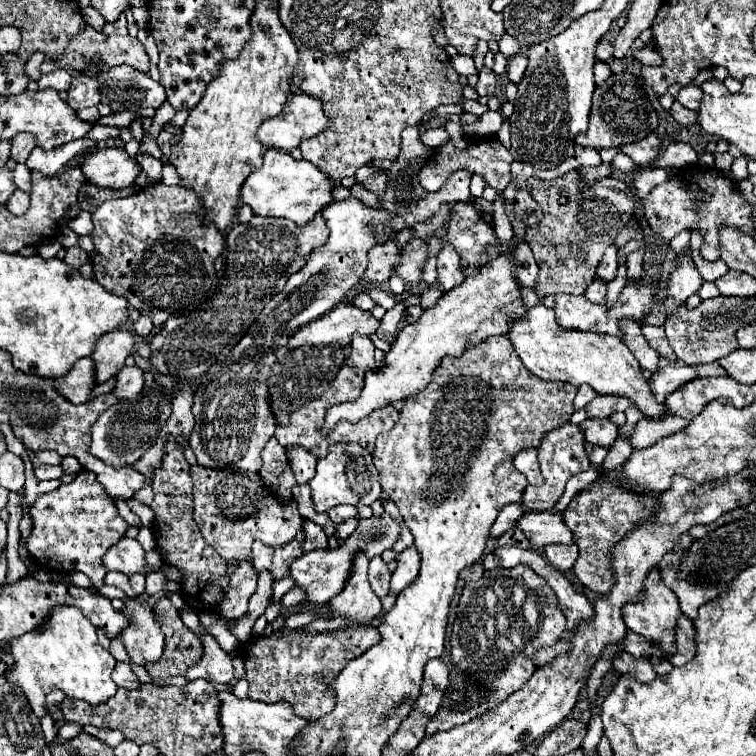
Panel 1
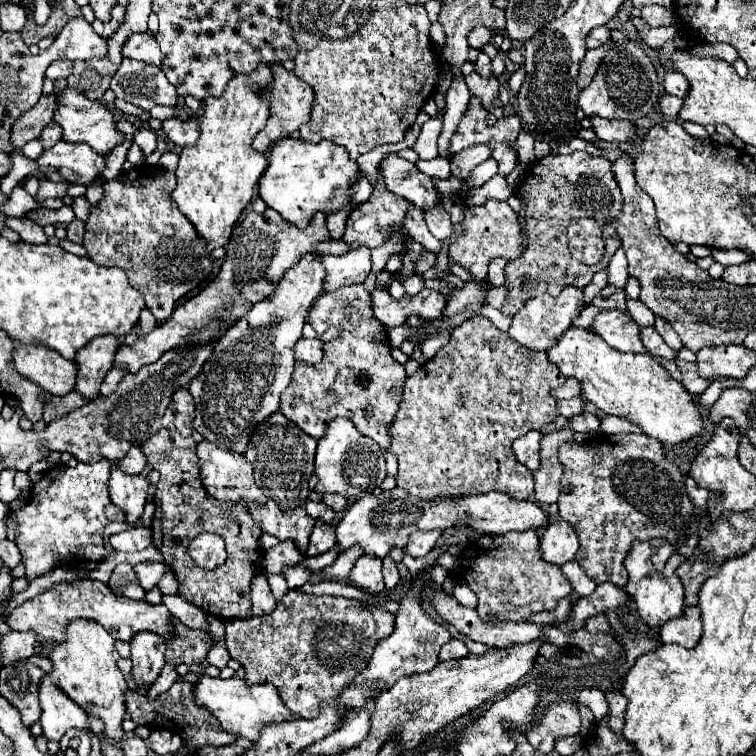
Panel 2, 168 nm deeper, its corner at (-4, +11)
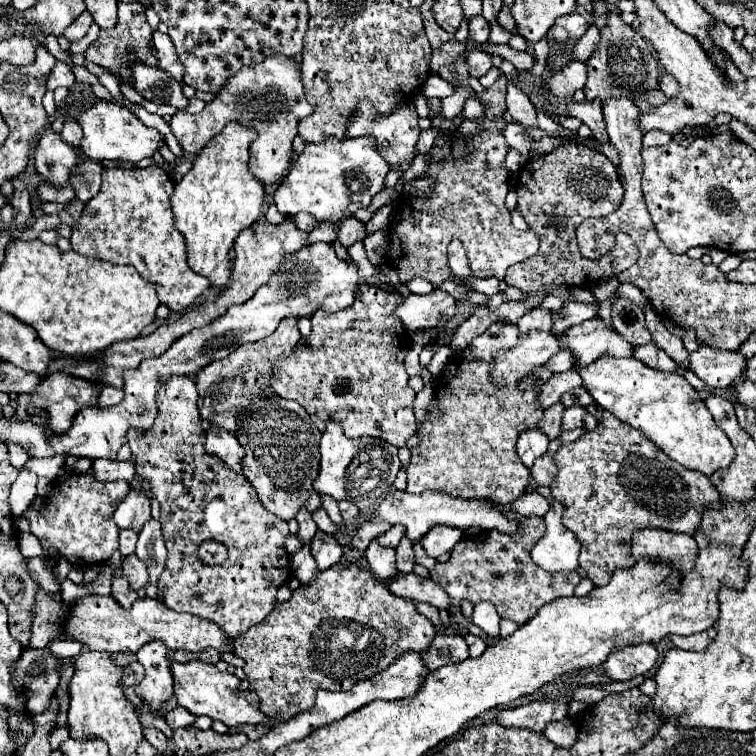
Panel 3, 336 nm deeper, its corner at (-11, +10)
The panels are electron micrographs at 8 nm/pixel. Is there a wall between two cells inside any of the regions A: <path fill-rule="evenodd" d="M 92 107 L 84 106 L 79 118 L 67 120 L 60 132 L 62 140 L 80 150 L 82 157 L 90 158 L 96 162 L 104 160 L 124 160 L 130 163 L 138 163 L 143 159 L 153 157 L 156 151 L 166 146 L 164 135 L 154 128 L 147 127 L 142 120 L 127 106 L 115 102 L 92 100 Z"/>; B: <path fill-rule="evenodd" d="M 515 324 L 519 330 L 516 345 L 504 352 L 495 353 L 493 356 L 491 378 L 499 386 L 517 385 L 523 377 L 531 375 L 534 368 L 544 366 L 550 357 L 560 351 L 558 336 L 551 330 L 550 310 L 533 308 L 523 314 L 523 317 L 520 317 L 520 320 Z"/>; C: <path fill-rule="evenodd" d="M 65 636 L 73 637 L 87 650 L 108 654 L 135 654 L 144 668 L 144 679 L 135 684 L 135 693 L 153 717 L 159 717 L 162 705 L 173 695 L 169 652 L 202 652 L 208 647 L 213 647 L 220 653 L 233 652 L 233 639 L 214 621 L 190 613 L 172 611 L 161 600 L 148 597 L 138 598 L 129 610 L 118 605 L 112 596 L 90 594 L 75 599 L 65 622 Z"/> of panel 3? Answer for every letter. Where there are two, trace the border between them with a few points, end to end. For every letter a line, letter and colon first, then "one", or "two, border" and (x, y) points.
A: two, border (77, 121), (82, 132), (79, 149)
B: one
C: two, border (169, 651), (159, 640), (152, 640), (144, 644), (135, 654)

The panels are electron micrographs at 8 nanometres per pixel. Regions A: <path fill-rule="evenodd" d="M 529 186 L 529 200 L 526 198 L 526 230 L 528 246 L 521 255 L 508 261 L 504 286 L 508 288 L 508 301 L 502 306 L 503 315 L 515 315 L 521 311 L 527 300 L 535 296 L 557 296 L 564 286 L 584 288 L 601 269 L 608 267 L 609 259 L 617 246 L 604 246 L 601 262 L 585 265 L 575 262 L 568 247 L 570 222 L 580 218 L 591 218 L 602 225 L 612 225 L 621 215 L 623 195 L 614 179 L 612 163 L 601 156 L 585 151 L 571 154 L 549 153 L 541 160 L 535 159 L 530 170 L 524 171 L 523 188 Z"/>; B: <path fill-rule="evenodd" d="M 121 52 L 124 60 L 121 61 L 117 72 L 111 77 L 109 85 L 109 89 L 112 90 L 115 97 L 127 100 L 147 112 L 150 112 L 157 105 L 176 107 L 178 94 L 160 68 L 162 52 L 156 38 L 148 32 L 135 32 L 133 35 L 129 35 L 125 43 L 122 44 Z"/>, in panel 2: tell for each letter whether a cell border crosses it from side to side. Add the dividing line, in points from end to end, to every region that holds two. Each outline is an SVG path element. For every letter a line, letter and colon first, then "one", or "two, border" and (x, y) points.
A: one
B: two, border (124, 58), (138, 59), (159, 67)

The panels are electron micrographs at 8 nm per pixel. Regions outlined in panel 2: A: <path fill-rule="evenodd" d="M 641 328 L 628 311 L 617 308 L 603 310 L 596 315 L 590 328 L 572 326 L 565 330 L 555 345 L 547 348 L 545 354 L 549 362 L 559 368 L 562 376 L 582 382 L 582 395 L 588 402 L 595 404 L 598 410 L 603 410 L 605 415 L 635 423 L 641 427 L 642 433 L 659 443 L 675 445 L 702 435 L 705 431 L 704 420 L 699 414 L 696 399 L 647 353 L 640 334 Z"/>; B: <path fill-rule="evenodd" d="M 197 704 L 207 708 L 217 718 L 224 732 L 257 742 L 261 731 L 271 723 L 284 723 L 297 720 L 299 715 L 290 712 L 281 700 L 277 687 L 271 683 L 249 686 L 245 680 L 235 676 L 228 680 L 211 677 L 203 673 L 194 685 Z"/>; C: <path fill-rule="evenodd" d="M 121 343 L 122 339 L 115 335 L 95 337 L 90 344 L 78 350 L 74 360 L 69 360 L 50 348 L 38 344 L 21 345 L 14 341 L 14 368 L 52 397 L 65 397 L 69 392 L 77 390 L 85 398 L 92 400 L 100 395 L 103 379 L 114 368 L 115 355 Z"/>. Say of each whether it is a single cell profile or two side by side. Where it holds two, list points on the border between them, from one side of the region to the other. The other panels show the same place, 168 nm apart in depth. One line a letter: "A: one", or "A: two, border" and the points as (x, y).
A: two, border (588, 328), (595, 331), (602, 339), (619, 351), (646, 351)
B: one
C: two, border (74, 360), (77, 366), (74, 389)

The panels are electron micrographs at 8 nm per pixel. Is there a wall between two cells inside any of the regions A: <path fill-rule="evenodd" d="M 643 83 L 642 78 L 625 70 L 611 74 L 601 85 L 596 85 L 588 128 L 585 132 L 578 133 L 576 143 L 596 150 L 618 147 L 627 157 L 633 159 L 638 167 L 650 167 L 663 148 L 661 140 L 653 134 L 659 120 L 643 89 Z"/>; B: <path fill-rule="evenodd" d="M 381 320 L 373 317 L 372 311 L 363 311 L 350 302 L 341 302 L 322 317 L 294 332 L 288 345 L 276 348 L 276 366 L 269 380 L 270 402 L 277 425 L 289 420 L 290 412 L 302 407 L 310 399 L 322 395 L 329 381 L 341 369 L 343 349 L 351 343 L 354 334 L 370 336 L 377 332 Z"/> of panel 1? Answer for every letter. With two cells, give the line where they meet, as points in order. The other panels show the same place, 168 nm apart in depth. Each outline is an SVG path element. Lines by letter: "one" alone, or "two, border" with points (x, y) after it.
A: two, border (652, 133), (646, 134), (632, 142), (622, 143), (618, 147)
B: one

